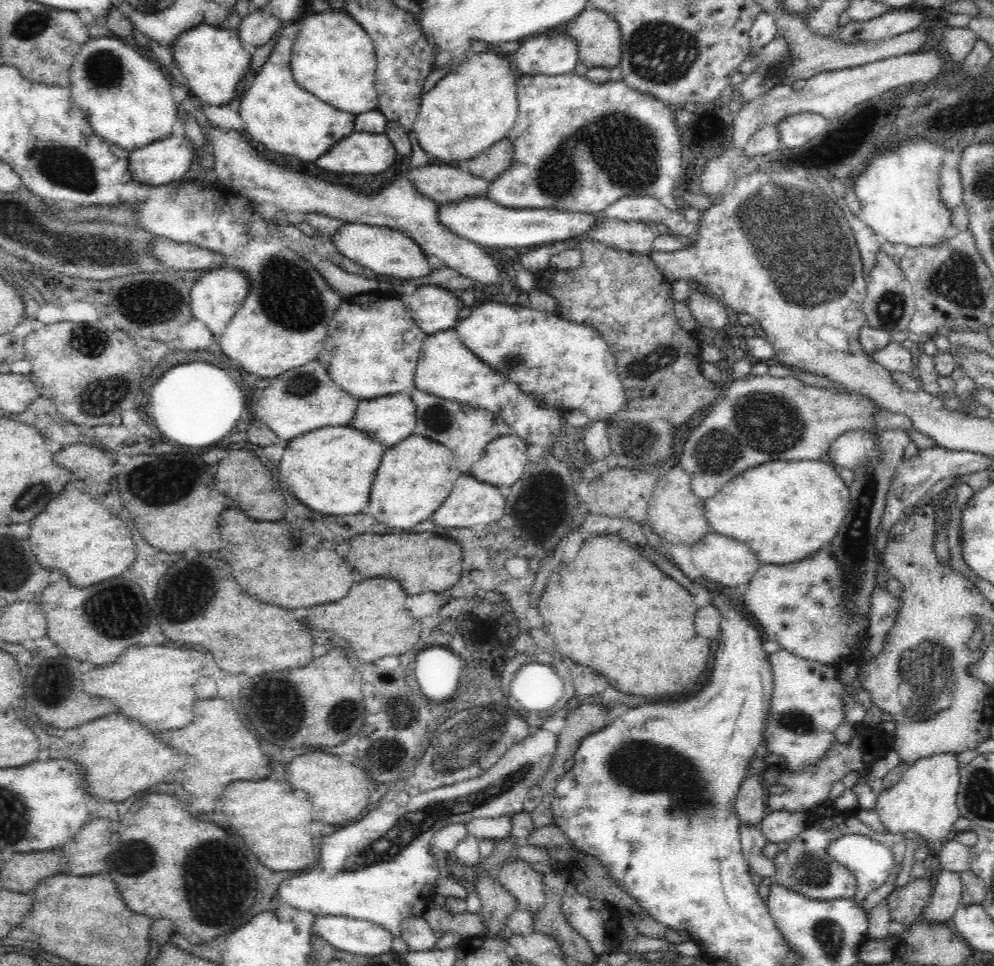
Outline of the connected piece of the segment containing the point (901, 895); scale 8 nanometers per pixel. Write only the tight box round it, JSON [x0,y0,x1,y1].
[886,878,932,924]

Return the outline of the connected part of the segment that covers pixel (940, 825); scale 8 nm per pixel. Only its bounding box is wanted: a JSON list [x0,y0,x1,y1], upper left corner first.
[875,752,959,842]

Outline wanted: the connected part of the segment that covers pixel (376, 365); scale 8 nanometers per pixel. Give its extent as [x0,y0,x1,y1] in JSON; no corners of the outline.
[317,289,426,399]

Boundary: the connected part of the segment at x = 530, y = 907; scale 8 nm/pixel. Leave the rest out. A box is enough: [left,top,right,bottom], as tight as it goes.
[495,859,545,913]

